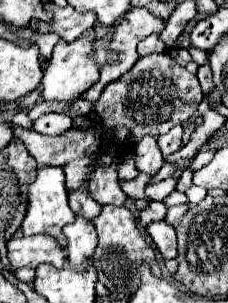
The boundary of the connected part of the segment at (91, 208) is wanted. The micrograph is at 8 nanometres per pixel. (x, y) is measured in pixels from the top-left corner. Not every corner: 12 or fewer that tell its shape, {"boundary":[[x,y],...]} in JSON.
{"boundary":[[85,183],[69,193],[75,215],[93,219],[101,205],[91,199]]}

